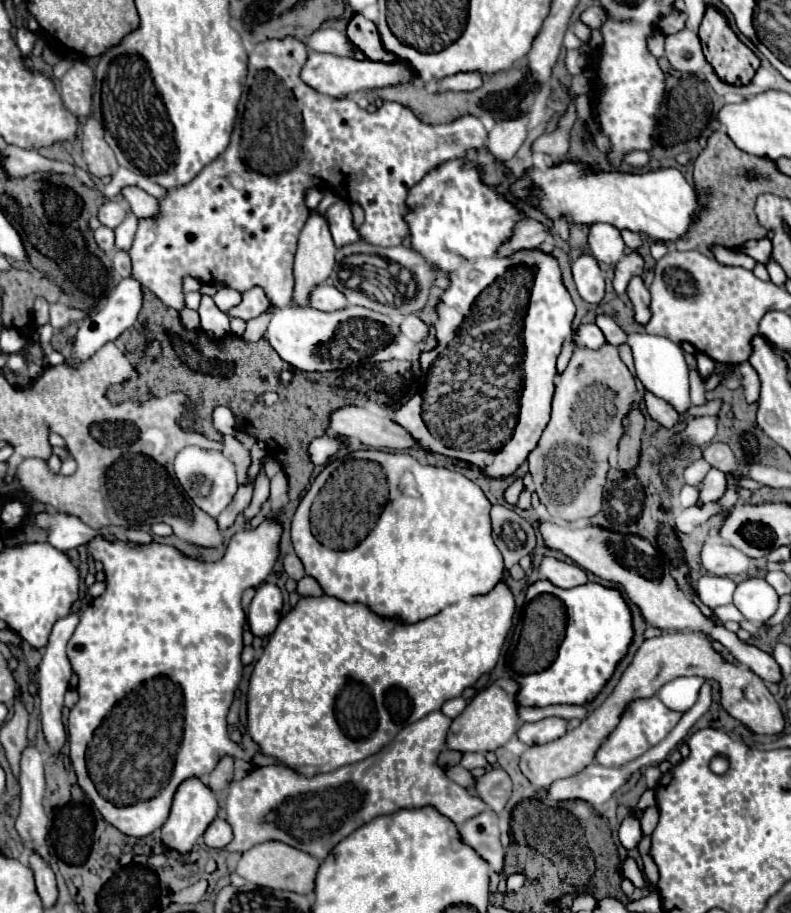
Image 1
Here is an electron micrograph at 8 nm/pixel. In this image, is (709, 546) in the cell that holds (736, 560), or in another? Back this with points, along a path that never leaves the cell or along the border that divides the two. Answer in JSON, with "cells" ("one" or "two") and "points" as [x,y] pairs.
{"cells":"one","points":[[721,555]]}

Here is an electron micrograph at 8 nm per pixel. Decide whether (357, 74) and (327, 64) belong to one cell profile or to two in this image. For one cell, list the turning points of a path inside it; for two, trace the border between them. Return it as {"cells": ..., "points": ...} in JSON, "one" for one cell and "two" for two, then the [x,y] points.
{"cells":"one","points":[[341,78]]}

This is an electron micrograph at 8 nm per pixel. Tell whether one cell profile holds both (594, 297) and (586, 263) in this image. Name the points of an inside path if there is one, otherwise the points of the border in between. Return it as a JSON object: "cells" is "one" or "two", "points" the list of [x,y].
{"cells":"one","points":[[585,277]]}

